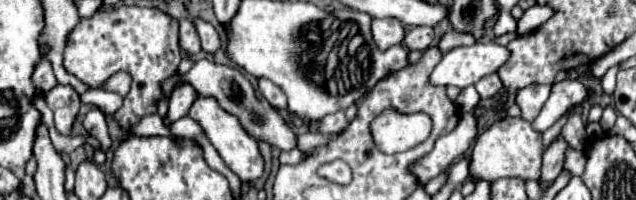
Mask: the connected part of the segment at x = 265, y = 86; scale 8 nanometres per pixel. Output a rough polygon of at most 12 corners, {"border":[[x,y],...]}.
{"border":[[259,79],[259,91],[275,109],[287,109],[287,97],[275,83]]}

